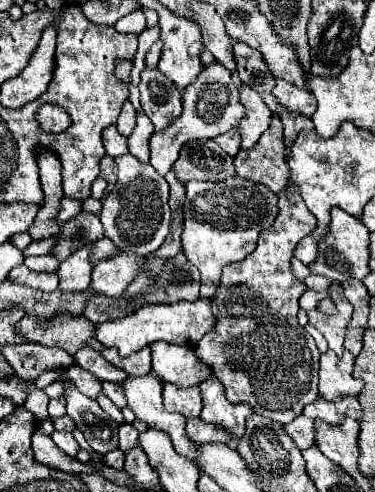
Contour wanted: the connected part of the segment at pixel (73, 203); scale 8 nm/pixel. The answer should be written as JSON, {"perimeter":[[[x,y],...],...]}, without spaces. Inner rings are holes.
{"perimeter":[[[64,197],[62,199],[62,209],[60,209],[60,215],[58,215],[58,223],[64,225],[68,219],[72,219],[74,215],[78,215],[80,211],[82,211],[82,201]]]}

